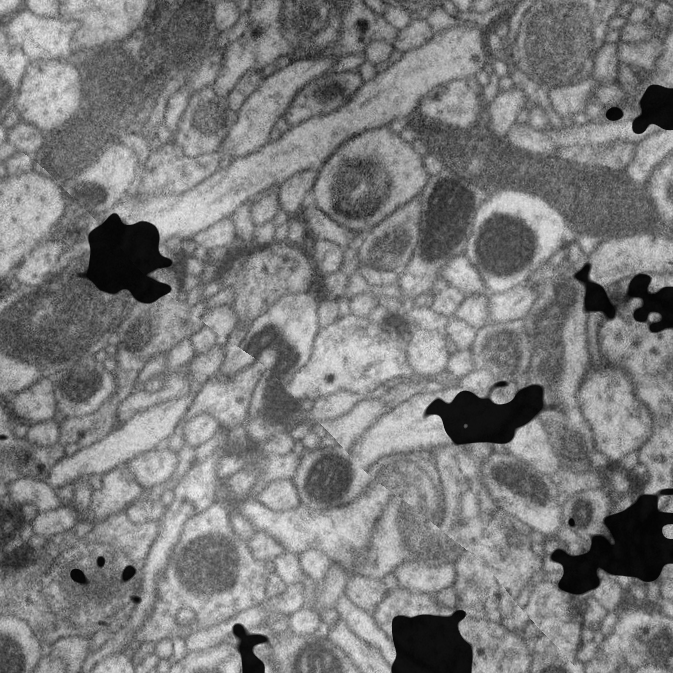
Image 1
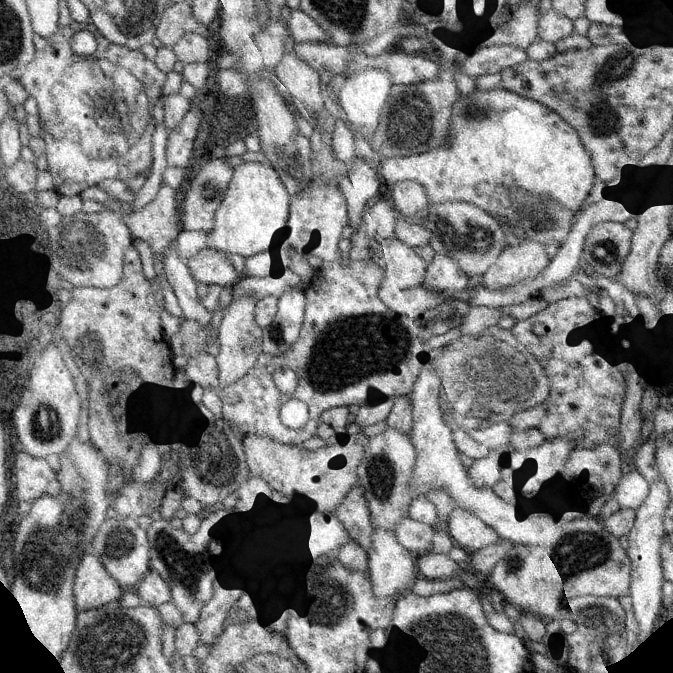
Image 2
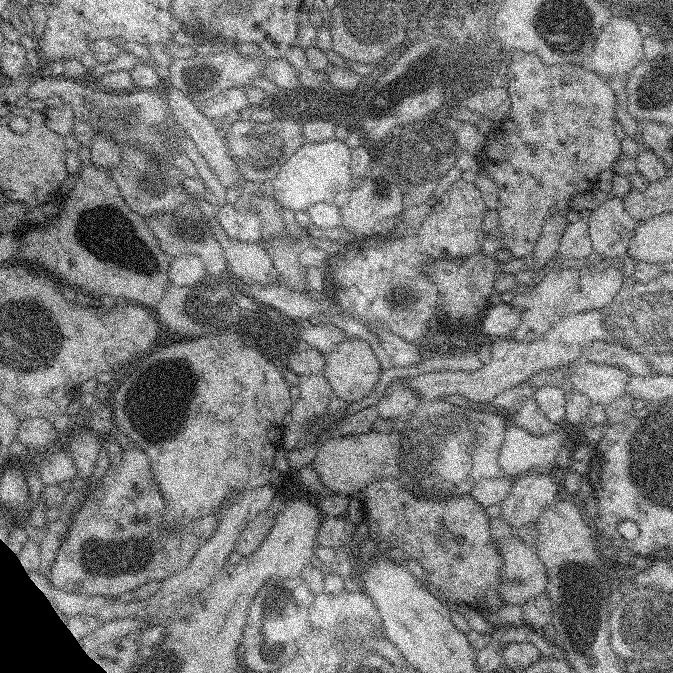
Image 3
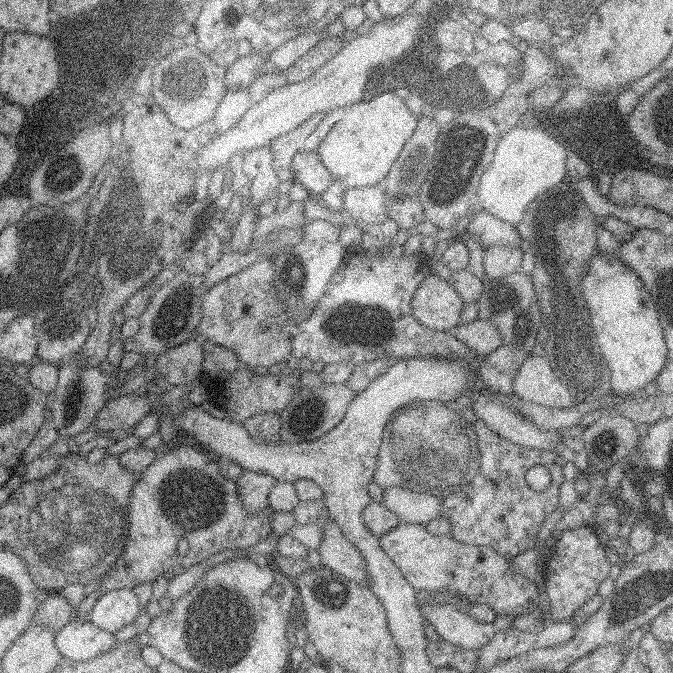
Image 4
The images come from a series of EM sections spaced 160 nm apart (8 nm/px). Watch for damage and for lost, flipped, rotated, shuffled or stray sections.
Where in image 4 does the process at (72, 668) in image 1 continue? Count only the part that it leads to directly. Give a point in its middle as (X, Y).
(55, 611)

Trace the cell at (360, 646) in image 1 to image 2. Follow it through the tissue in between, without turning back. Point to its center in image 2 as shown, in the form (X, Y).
(468, 530)

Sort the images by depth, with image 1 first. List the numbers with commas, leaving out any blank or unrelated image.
1, 4, 2, 3

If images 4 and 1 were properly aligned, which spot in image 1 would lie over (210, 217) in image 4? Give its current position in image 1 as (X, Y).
(197, 262)

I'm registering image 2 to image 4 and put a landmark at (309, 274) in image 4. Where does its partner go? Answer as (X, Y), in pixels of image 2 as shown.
(291, 340)

